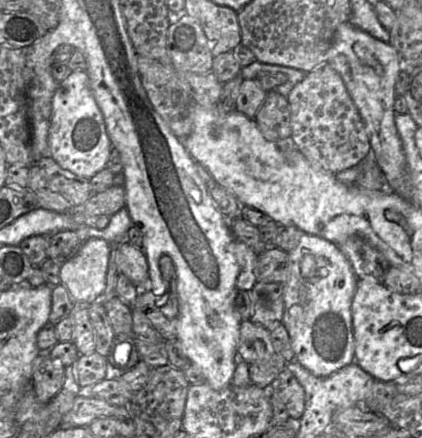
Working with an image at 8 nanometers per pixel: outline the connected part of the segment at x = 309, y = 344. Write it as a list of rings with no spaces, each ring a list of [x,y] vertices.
[[[302,232],[299,240],[301,260],[305,254],[315,257],[317,269],[314,279],[301,276],[298,262],[292,264],[288,280],[284,283],[284,312],[282,324],[285,326],[295,354],[295,361],[309,370],[316,377],[327,377],[339,369],[354,362],[354,340],[352,329],[351,304],[354,297],[358,278],[350,262],[338,248],[338,245],[324,238]]]

